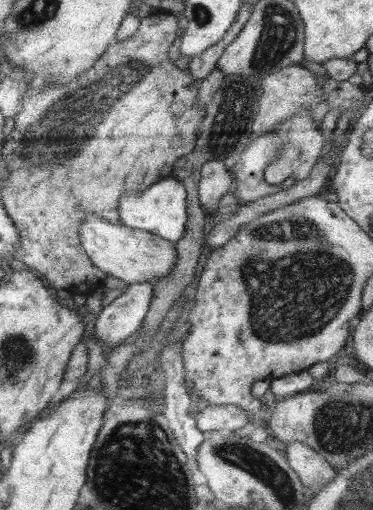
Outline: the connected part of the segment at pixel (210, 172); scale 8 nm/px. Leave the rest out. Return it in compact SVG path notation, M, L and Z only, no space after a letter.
M206 162L200 170L198 197L200 205L211 213L217 213L221 197L229 192L232 172L221 162Z

